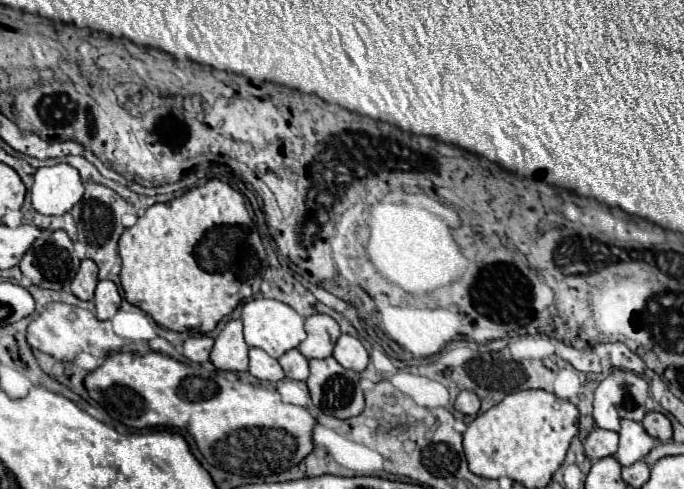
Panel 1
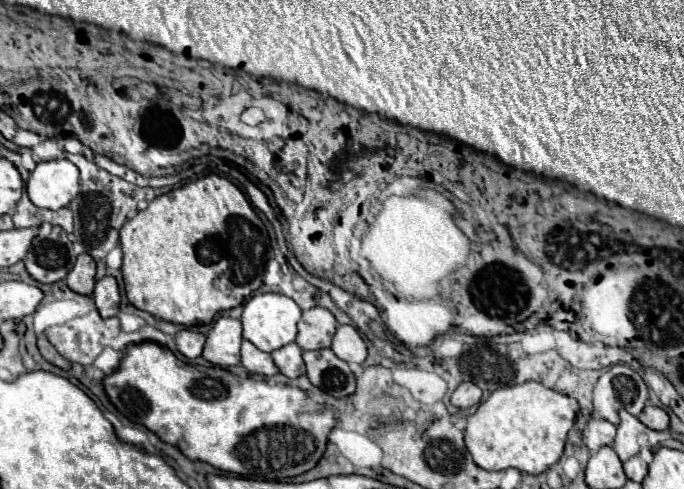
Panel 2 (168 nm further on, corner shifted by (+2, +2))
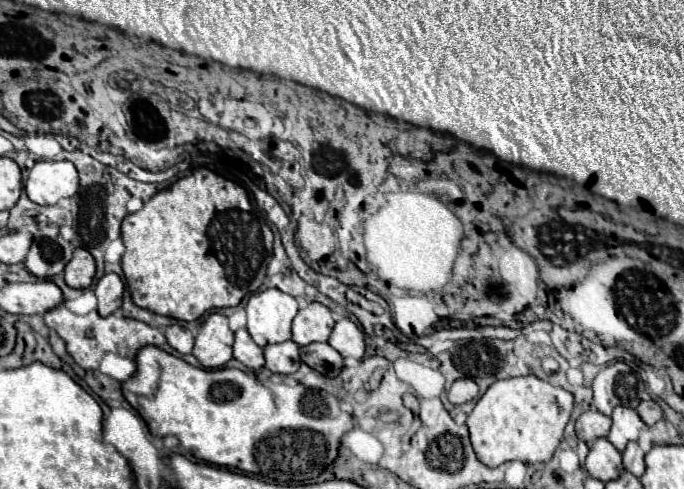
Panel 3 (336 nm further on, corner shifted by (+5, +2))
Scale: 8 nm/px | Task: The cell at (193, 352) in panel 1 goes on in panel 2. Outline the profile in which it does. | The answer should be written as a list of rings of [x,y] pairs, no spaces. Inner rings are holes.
[[[181,330],[177,332],[175,336],[175,342],[177,342],[177,350],[193,360],[193,358],[199,358],[201,352],[203,352],[203,346],[205,346],[205,336],[201,332],[193,332],[193,330]]]

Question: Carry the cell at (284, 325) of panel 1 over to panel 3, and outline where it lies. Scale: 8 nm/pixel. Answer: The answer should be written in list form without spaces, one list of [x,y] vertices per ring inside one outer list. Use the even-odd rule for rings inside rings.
[[[268,288],[250,296],[246,312],[248,332],[252,340],[264,348],[266,344],[290,340],[290,324],[298,312],[298,304],[290,294]]]

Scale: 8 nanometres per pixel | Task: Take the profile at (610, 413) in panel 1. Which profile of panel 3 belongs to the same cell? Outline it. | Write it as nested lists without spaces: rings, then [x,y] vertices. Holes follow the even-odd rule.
[[[616,362],[606,366],[604,370],[598,372],[598,376],[594,378],[594,406],[610,416],[612,408],[620,404],[620,398],[616,394],[616,380],[620,374],[628,374],[630,366],[626,366],[624,362]]]

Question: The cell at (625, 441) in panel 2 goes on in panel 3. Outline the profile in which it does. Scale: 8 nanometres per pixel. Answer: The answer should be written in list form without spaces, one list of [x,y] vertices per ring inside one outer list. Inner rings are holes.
[[[616,406],[612,412],[612,428],[608,432],[608,440],[614,444],[618,452],[622,452],[630,440],[638,440],[638,434],[644,428],[646,424],[634,408]]]

